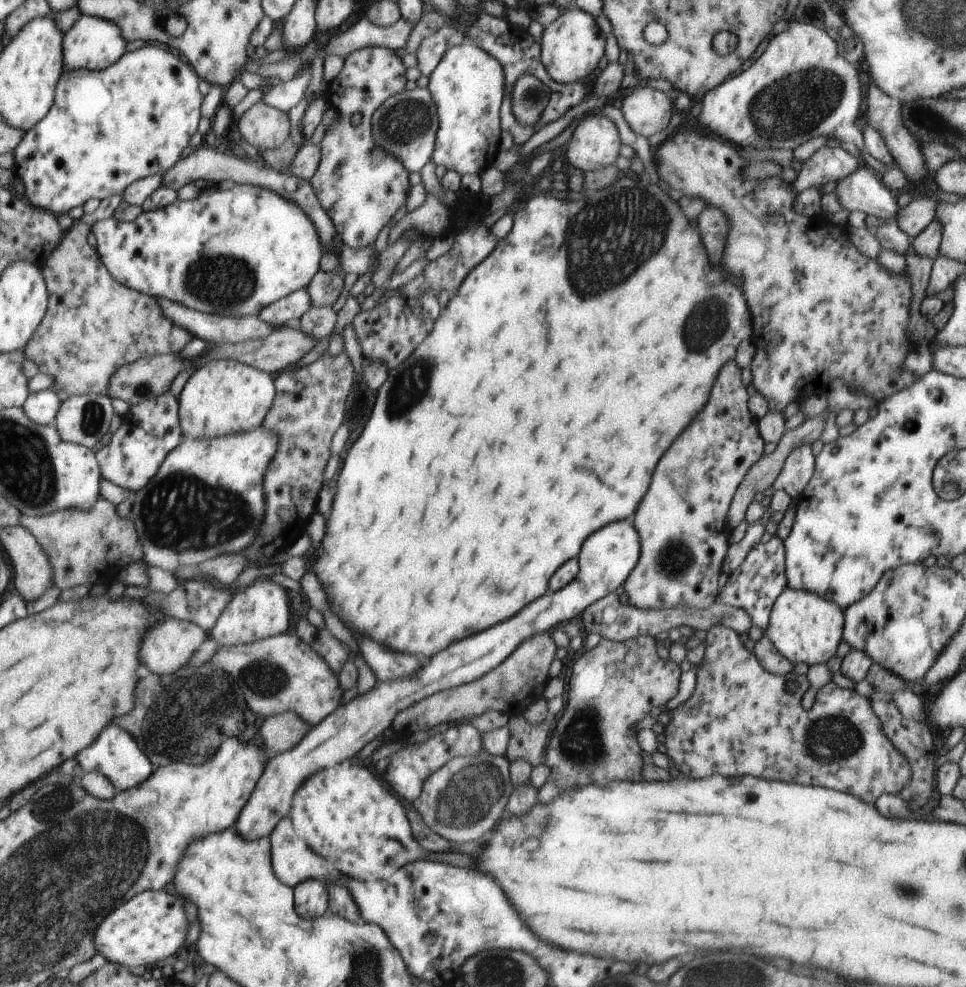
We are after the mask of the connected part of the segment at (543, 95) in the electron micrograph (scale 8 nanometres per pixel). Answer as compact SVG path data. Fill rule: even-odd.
M535 75L520 76L512 92L512 112L522 126L534 126L537 130L548 119L543 110L550 100L551 90L544 79Z

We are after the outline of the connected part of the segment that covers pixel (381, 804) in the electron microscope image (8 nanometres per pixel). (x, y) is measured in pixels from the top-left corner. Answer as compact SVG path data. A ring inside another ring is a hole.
M350 760L308 778L308 782L300 786L292 798L289 817L296 834L314 852L324 856L338 872L354 880L386 880L400 866L427 856L426 850L412 838L412 828L402 802L386 786L382 786L368 768L354 766Z

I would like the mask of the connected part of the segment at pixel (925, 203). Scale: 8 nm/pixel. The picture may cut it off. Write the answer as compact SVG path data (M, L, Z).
M922 197L912 200L903 206L898 214L898 228L905 232L910 239L916 238L936 216L936 197Z

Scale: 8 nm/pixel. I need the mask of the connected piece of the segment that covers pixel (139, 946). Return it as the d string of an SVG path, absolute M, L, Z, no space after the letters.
M164 892L138 893L108 914L91 937L90 947L96 948L107 962L128 968L146 966L160 962L176 954L188 936L188 916L184 912L184 900L176 893Z

